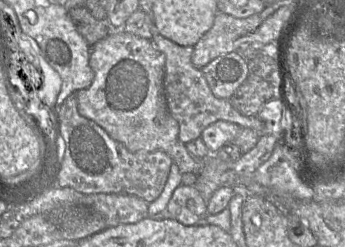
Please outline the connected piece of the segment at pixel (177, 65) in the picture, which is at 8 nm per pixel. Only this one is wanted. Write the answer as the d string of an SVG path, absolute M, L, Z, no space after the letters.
M159 33L154 34L151 41L166 58L163 78L166 105L179 125L179 138L184 144L200 137L206 127L218 120L232 122L258 133L263 130L264 124L257 115L242 115L232 107L229 100L218 98L212 93L202 69L196 68L192 63L191 57L194 51L192 46L180 46Z

